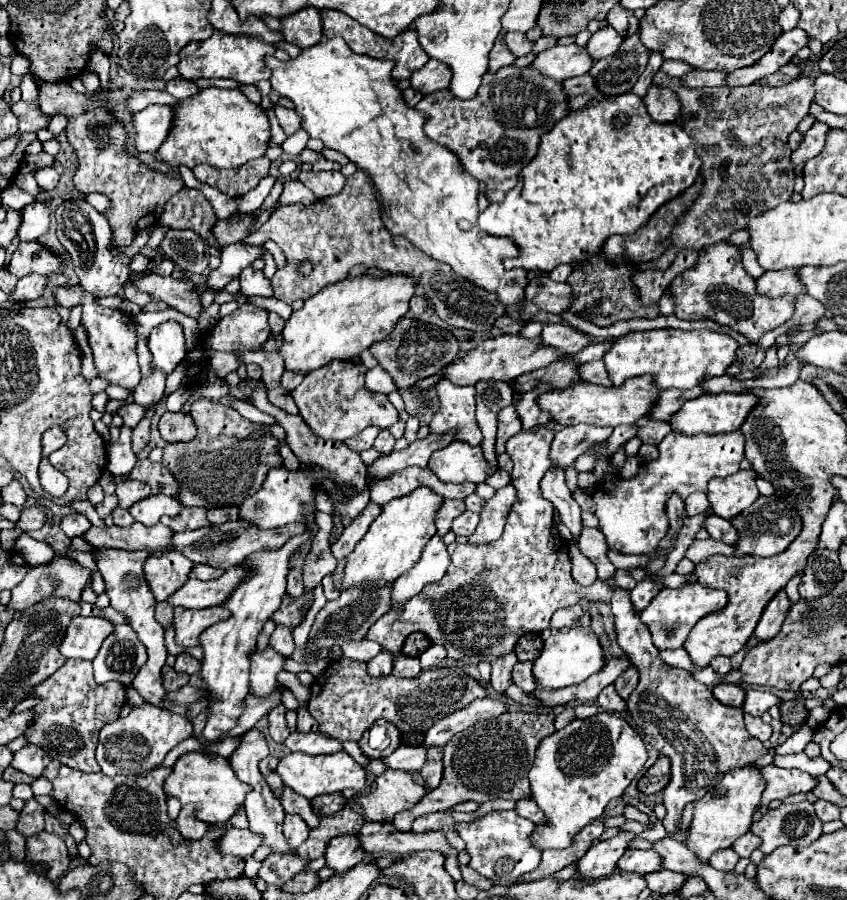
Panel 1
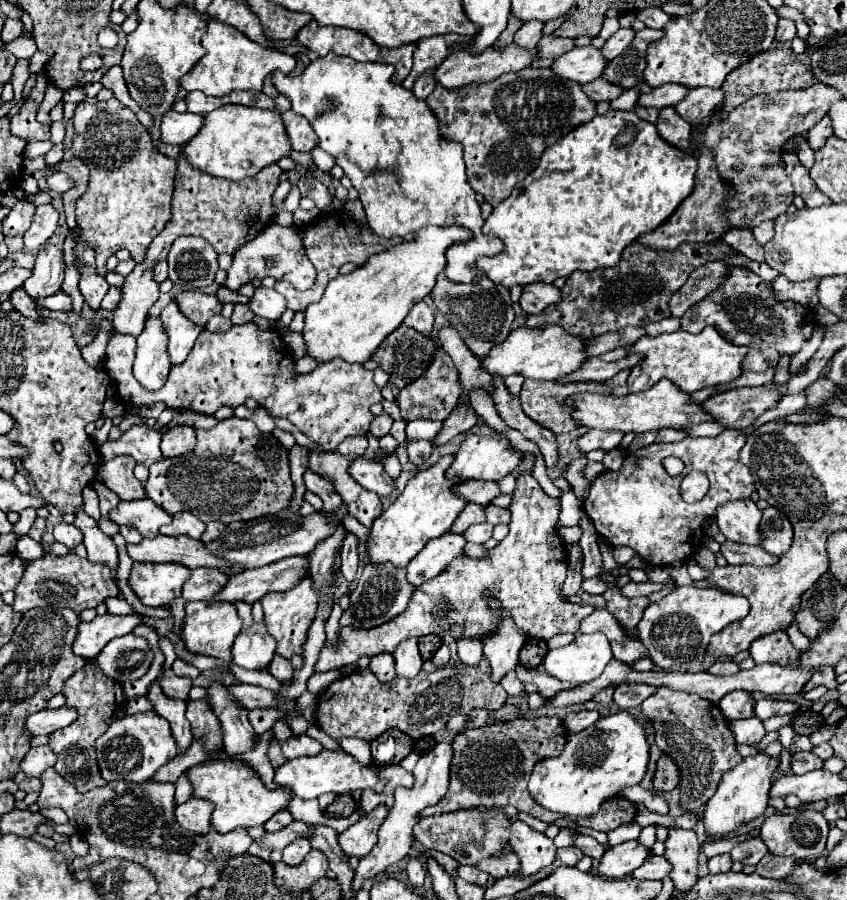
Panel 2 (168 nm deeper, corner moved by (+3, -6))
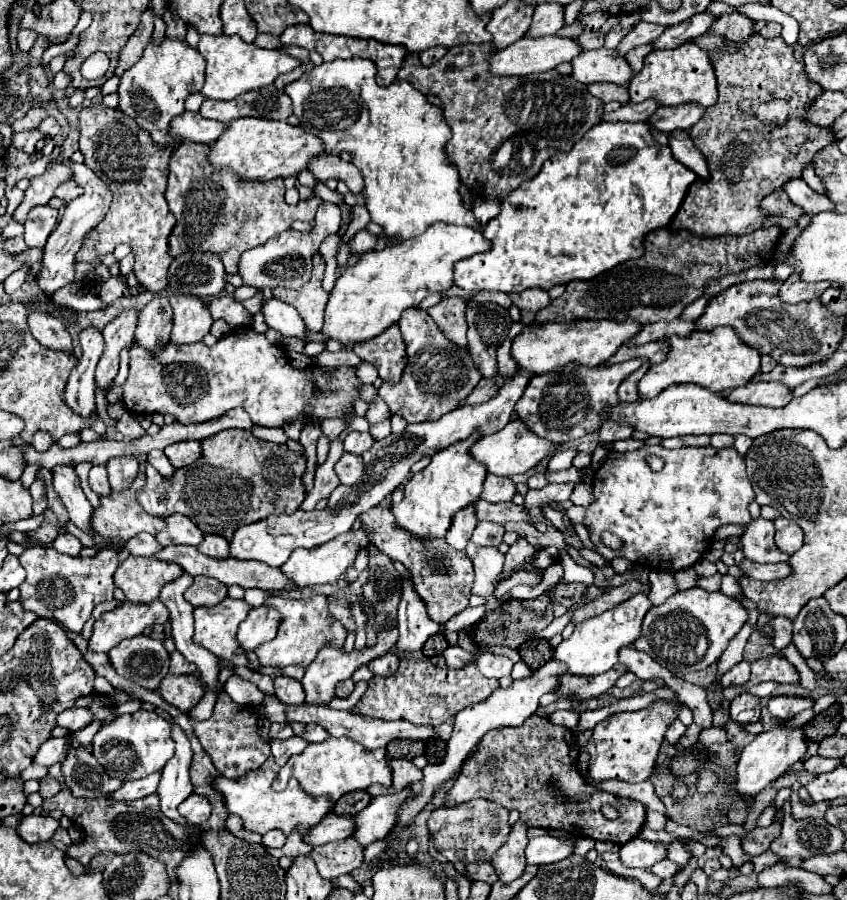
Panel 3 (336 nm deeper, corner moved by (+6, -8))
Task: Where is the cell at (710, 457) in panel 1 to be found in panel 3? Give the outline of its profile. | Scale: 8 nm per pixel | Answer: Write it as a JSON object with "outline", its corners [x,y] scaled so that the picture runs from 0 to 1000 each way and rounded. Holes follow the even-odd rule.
{"outline":[[[779,494],[756,497],[746,503],[725,503],[720,501],[718,510],[711,519],[701,526],[701,559],[692,563],[689,583],[697,588],[697,599],[706,608],[706,614],[713,621],[739,619],[746,626],[758,626],[767,632],[782,634],[803,634],[817,630],[834,612],[836,603],[841,601],[843,590],[855,581],[883,581],[885,568],[883,561],[890,557],[888,539],[878,523],[878,510],[869,501],[869,497],[845,499],[841,494],[834,497],[803,497],[803,499],[784,499]],[[777,506],[784,510],[782,523],[770,523],[763,508]],[[720,590],[734,599],[732,610],[720,610],[711,603],[711,592]]]}

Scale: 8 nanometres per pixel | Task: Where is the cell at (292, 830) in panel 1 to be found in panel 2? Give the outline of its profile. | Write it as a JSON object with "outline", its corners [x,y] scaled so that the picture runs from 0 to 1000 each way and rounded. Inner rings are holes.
{"outline":[[[346,934],[346,939],[339,939],[334,943],[334,959],[344,961],[344,963],[353,961],[360,954],[360,950],[365,948],[365,943],[367,943],[365,934]]]}

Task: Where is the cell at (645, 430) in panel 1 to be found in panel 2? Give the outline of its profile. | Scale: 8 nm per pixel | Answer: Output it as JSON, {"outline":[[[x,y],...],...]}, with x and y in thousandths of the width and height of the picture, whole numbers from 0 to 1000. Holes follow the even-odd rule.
{"outline":[[[780,477],[776,481],[776,492],[799,492],[799,490],[806,490],[809,486],[813,486],[811,481],[806,479],[797,479],[797,477]]]}

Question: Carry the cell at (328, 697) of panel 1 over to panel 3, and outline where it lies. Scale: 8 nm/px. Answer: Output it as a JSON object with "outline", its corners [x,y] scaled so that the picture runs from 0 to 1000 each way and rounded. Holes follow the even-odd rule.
{"outline":[[[475,732],[465,750],[439,752],[434,757],[434,766],[420,781],[418,790],[423,794],[453,801],[479,799],[489,806],[517,808],[519,803],[534,801],[543,788],[576,777],[588,763],[590,759],[586,754],[571,752],[560,737],[550,737],[550,741],[543,743],[519,743],[501,732]]]}

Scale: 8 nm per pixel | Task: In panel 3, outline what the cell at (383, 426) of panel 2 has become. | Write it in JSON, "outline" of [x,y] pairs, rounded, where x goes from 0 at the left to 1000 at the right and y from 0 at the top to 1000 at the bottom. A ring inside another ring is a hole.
{"outline":[[[446,441],[444,446],[439,446],[439,448],[437,448],[437,454],[434,454],[434,459],[432,459],[432,466],[434,466],[434,470],[437,470],[437,472],[444,472],[444,470],[456,468],[460,461],[463,461],[463,459],[460,459],[460,454],[458,454],[458,452],[456,452],[456,448]]]}

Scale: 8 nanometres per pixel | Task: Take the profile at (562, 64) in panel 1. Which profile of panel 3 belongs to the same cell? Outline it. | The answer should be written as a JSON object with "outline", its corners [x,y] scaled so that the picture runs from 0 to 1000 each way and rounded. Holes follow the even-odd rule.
{"outline":[[[699,54],[687,57],[682,66],[675,66],[675,86],[689,94],[704,91],[730,92],[741,94],[744,74],[737,63],[725,54]]]}

